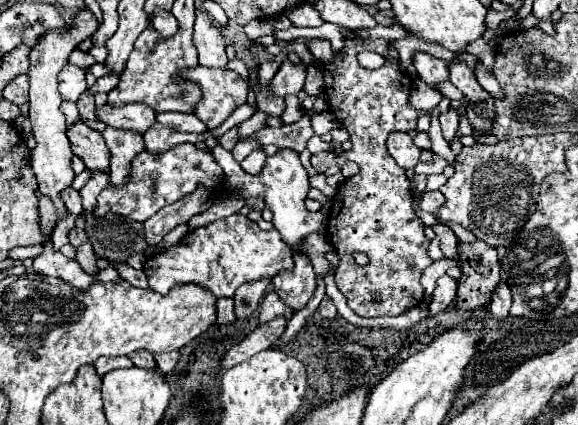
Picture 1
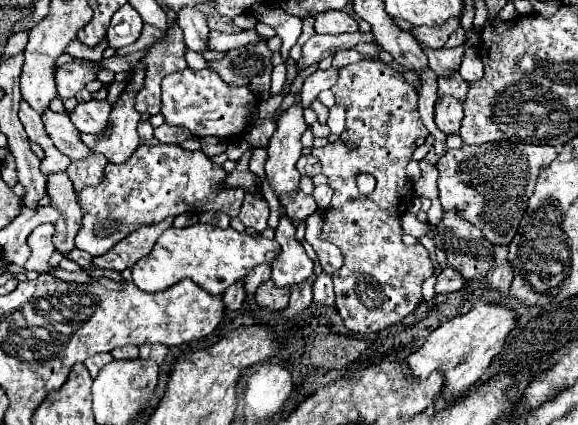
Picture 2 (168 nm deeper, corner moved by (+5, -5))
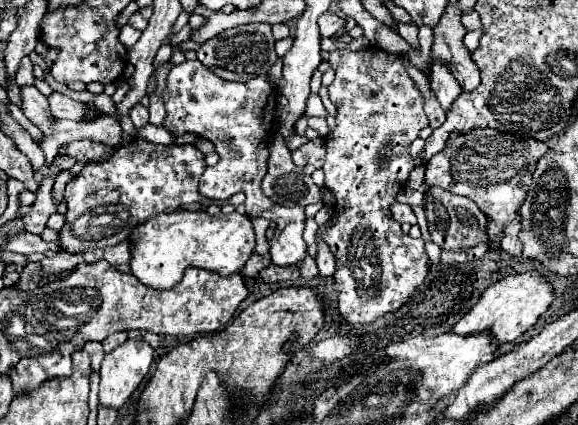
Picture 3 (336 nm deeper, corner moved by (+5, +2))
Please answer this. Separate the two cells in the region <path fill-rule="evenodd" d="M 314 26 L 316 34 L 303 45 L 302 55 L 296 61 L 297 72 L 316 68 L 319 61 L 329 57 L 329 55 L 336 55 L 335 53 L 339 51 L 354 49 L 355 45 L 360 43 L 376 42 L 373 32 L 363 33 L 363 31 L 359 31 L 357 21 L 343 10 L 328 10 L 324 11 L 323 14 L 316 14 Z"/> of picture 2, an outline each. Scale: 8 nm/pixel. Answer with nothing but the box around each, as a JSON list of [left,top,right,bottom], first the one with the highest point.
[[314,10,359,34],[296,30,375,72]]

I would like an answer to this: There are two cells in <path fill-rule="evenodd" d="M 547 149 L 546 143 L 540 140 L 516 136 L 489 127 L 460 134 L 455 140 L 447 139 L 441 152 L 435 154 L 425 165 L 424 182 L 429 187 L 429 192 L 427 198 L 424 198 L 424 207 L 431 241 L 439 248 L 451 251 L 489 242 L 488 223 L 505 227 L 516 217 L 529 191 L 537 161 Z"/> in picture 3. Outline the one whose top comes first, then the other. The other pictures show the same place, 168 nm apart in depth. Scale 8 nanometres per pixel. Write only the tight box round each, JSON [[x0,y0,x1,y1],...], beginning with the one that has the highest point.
[[424,127,547,227],[425,187,489,250]]

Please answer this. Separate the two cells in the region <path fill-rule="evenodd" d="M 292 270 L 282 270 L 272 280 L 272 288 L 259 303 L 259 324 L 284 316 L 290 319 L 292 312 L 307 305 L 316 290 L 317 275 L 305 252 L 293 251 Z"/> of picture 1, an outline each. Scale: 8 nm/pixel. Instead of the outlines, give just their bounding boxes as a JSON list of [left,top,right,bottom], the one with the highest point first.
[[272,251,317,312],[258,288,292,324]]

